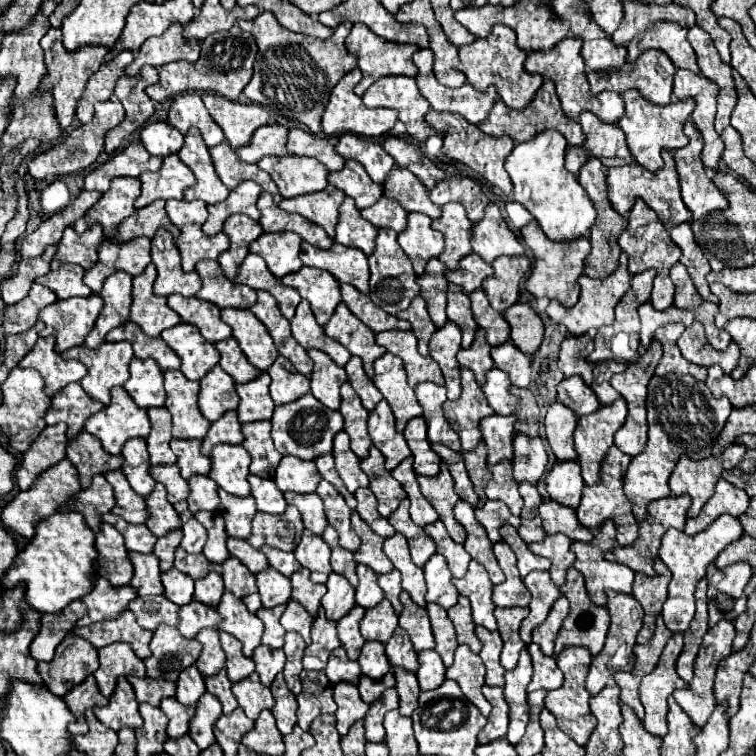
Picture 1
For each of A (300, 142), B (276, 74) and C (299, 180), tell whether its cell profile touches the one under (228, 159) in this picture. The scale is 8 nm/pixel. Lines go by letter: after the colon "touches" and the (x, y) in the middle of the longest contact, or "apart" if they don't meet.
A: apart
B: apart
C: touches (272, 179)

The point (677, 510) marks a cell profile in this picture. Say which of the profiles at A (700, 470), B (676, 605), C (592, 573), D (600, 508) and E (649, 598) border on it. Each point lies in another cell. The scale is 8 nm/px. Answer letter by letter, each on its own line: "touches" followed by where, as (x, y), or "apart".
A: touches (690, 501)
B: touches (664, 534)
C: touches (618, 563)
D: touches (634, 540)
E: touches (654, 569)

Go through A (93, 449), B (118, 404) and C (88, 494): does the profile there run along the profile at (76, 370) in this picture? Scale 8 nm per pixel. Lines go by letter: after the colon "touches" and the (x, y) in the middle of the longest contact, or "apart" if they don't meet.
A: apart
B: apart
C: apart

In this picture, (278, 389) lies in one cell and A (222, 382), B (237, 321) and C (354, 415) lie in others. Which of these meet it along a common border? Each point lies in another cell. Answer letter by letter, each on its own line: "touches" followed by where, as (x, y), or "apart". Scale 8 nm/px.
A: apart
B: touches (273, 363)
C: apart

